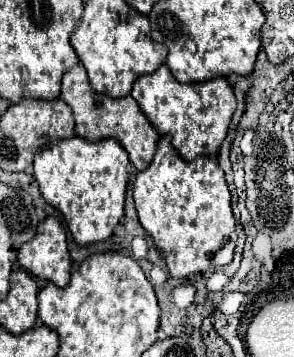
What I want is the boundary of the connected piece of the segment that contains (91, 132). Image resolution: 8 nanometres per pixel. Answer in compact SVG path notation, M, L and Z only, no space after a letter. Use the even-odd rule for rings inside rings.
M78 63L76 67L72 67L64 79L62 79L62 95L60 99L64 99L72 113L74 113L74 121L76 121L76 135L86 139L86 141L100 141L100 139L118 139L122 143L122 147L128 151L132 165L142 171L146 169L156 153L156 143L158 143L158 131L150 125L150 121L144 117L144 113L140 111L140 107L134 103L134 99L122 97L122 99L112 99L108 95L96 93L90 83L88 83L88 75L82 63Z

